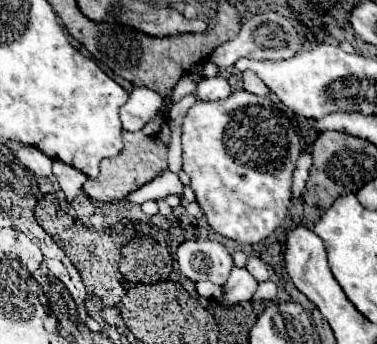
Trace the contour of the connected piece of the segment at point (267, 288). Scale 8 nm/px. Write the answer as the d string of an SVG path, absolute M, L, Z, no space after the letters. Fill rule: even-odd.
M270 280L262 282L262 284L258 284L254 300L274 300L276 292L278 292L278 286L274 282L270 282Z

